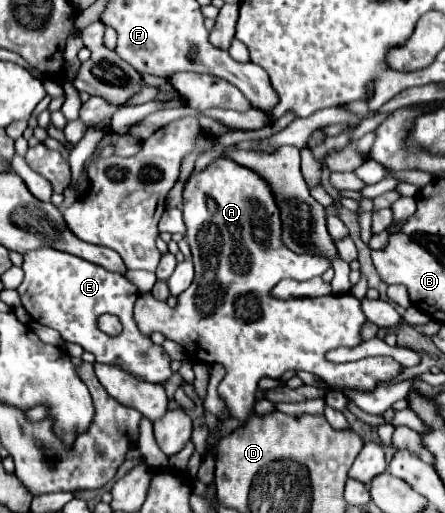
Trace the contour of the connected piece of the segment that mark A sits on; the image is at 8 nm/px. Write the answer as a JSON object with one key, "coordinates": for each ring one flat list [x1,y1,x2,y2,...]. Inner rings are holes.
{"coordinates":[[230,159,214,160,202,173,190,177,183,190,183,219,196,277,192,285,178,295,176,307,154,299,152,293,142,293,134,305,134,319,140,333,150,335,152,331,162,331,168,339,182,345,190,361,202,361,208,365,220,363,226,369,226,377,220,382,218,391,222,399,226,399,232,417,244,419,250,415,256,387,262,377,280,379,288,369,314,373,330,387,356,387,364,391,372,391,380,381,390,381,396,373,400,373,402,365,392,357,366,357,354,363,326,361,324,355,330,349,360,345,360,329,366,321,366,315,362,313,360,301,356,297,332,295,286,301,272,297,272,287,280,279,312,279,322,276,330,268,330,259,326,255,298,255,282,243,280,211,274,201,270,183,262,175]]}

